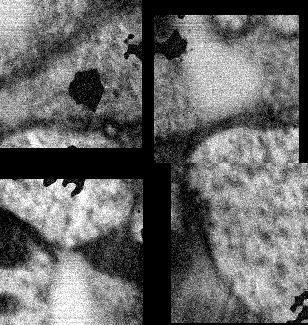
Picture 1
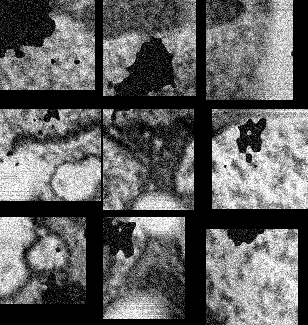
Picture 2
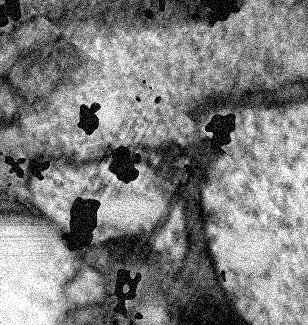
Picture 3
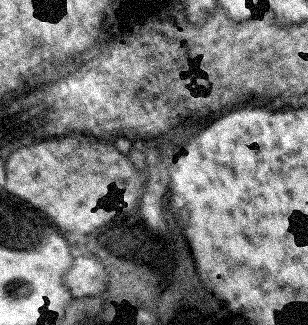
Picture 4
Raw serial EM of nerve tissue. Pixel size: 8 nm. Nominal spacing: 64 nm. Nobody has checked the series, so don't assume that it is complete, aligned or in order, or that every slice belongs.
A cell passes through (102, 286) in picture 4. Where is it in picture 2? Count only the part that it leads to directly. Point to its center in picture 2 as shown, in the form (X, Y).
(51, 254)

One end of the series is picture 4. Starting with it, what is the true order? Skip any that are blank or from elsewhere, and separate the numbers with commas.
4, 1, 3, 2

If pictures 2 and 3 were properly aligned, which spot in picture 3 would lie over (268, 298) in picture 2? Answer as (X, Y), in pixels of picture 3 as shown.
(295, 298)

